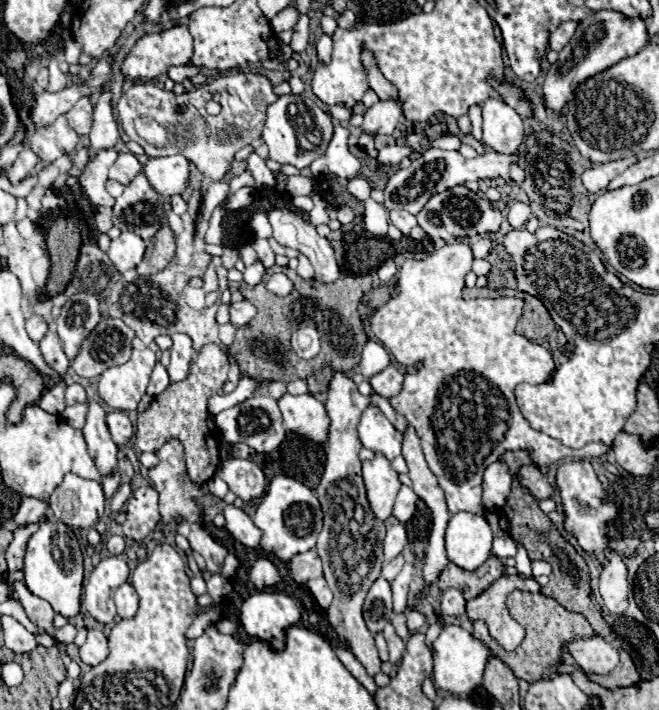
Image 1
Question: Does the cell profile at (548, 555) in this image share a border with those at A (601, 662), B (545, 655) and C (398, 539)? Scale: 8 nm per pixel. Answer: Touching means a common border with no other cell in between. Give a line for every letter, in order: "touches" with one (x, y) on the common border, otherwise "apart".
A: touches (613, 646)
B: touches (570, 610)
C: apart

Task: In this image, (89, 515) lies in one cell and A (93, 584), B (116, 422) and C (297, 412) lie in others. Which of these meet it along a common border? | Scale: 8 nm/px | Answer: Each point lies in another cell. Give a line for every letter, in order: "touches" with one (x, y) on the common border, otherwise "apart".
A: apart
B: apart
C: apart

